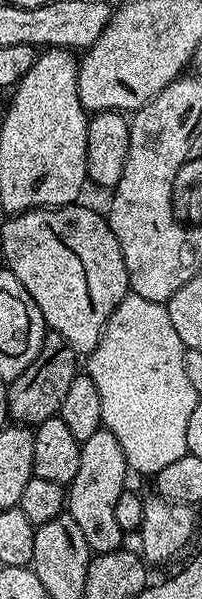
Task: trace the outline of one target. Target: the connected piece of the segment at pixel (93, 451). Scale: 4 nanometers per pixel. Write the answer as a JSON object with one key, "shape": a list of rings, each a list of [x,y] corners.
{"shape":[[[104,429],[96,431],[86,443],[81,444],[79,473],[75,473],[73,482],[67,487],[67,514],[75,521],[75,525],[79,525],[83,537],[87,537],[87,545],[93,555],[122,550],[123,533],[119,529],[119,521],[115,521],[115,501],[119,501],[122,490],[126,486],[125,475],[127,476],[127,468],[123,449],[110,431]]]}

